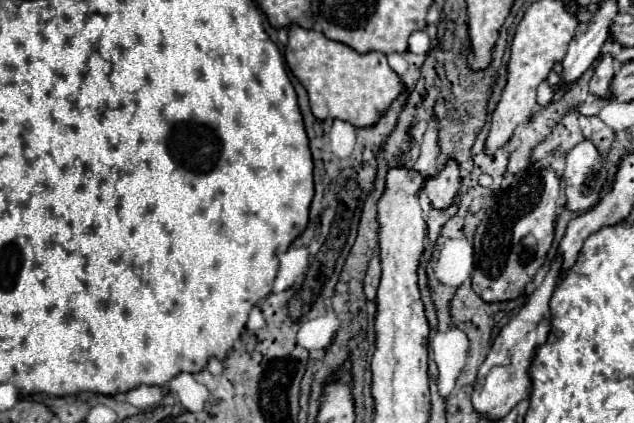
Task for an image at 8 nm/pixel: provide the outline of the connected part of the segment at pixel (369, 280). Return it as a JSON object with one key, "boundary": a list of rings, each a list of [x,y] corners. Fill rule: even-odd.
{"boundary":[[[371,257],[369,261],[369,267],[367,267],[367,275],[365,275],[365,295],[367,299],[375,299],[375,293],[377,293],[377,287],[379,287],[379,279],[381,279],[381,263],[379,263],[379,257]]]}

